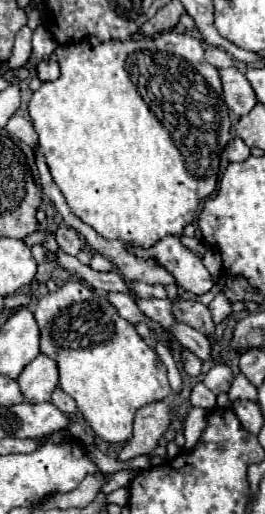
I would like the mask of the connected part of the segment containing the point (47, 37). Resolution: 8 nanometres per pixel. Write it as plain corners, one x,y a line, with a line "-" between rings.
38,26
34,30
34,38
32,38
32,56
26,66
36,66
42,58
50,56
56,50
56,46
58,46
58,42
54,42
52,34
44,26

